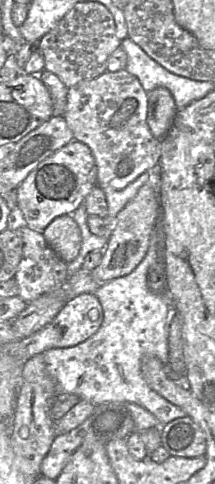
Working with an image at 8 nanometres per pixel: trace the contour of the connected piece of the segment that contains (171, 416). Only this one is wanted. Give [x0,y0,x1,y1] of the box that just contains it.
[43,221,187,425]

